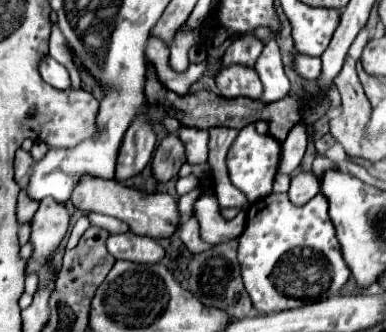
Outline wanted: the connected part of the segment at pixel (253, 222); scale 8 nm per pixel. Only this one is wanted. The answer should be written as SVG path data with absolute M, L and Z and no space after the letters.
M269 194L247 208L247 228L239 238L239 266L245 290L257 312L271 314L315 302L321 294L337 294L351 272L343 262L335 228L327 214L327 198L317 194L305 206L293 206L287 194Z

